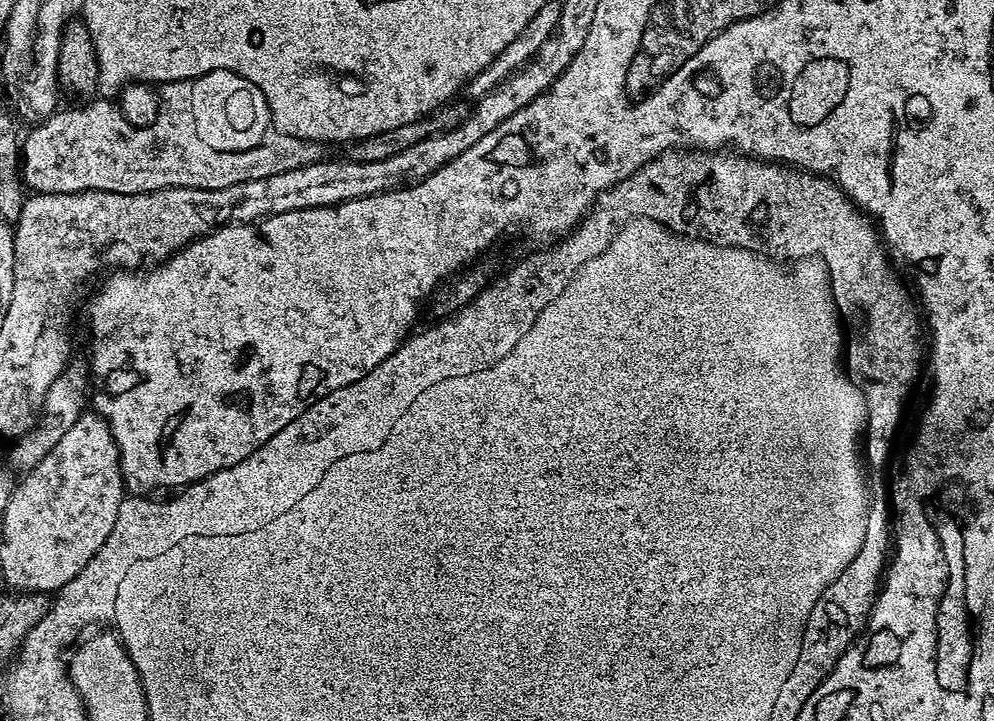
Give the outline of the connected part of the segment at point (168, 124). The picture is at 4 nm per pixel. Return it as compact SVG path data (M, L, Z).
M215 68L201 76L194 76L190 80L170 80L161 83L158 88L159 108L157 116L152 124L144 127L136 127L125 120L122 112L115 103L108 100L96 100L93 104L84 104L81 108L68 108L65 112L53 111L47 117L45 124L40 124L28 137L22 140L22 180L33 193L45 192L46 194L74 194L75 192L113 192L114 194L142 194L153 192L159 188L173 188L174 186L194 186L202 190L222 190L226 186L236 184L236 150L248 148L252 144L258 144L258 138L264 132L264 126L276 126L272 120L272 111L268 109L266 98L254 82L250 82L245 76L239 76L225 68Z

